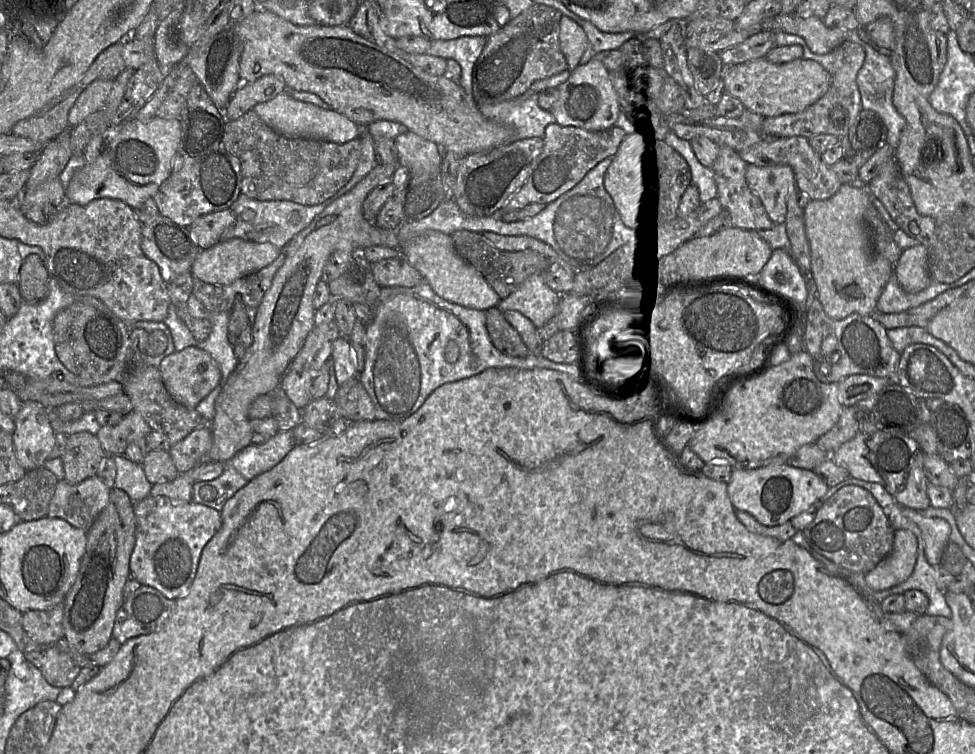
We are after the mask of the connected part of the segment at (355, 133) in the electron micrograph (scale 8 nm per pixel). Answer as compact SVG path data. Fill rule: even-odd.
M286 91L274 99L257 104L253 110L272 129L288 138L307 138L343 144L362 135L361 127L337 111L294 99Z

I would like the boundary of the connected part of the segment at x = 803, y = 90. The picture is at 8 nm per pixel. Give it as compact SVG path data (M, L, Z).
M762 57L727 67L722 80L724 92L738 98L746 109L767 118L801 112L814 104L827 92L831 75L814 60L800 58L776 64Z

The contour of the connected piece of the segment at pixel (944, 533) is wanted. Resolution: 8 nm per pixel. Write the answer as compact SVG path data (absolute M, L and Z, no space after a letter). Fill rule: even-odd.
M902 508L903 515L915 522L924 540L924 555L932 566L939 566L942 552L949 541L950 525L941 518L926 518L918 510Z

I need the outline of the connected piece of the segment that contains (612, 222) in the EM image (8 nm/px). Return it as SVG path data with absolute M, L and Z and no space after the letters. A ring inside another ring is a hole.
M613 157L605 158L589 170L583 179L569 191L547 204L537 215L504 222L498 215L469 217L463 214L453 199L444 199L428 216L414 222L401 223L396 230L399 246L407 245L414 237L426 231L439 231L451 235L457 230L494 232L507 236L530 236L551 246L571 269L586 270L600 263L616 249L631 241L637 233L621 220L611 196L604 187L604 175Z

